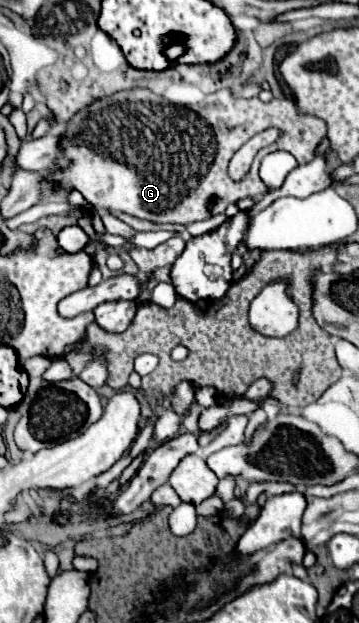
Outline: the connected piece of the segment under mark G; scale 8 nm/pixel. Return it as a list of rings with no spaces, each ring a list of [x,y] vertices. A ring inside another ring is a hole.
[[[147,88],[121,90],[111,96],[99,98],[97,102],[79,110],[69,122],[65,122],[59,140],[63,162],[55,162],[45,172],[45,180],[55,184],[55,192],[63,190],[65,196],[69,196],[73,190],[81,192],[83,198],[95,208],[95,212],[119,210],[133,218],[149,220],[155,224],[189,224],[195,220],[205,220],[209,216],[215,216],[223,210],[223,206],[229,206],[241,198],[261,200],[269,192],[269,188],[263,186],[263,180],[259,178],[259,164],[263,156],[275,150],[285,150],[293,154],[299,164],[307,164],[315,158],[315,148],[325,138],[327,132],[323,120],[311,116],[299,116],[293,100],[289,98],[279,98],[265,104],[259,98],[249,98],[249,100],[233,98],[231,90],[219,90],[213,96],[209,96],[209,100],[215,100],[217,104],[205,108],[199,104],[195,104],[193,108],[173,106],[165,102],[163,96],[155,96]],[[267,128],[279,128],[283,130],[283,136],[275,144],[259,150],[243,182],[233,182],[227,176],[227,164],[233,152],[237,152],[251,136]],[[207,144],[215,144],[215,152],[207,152],[209,148]]]

